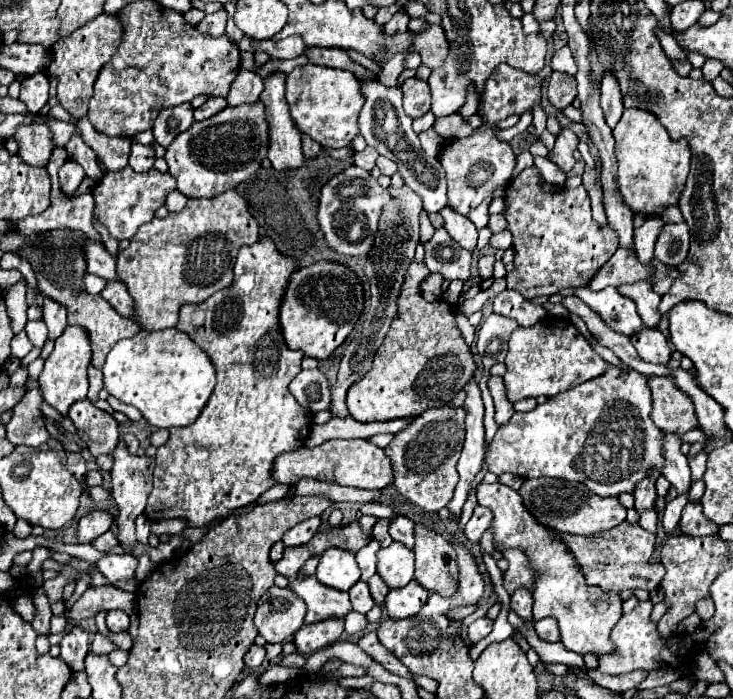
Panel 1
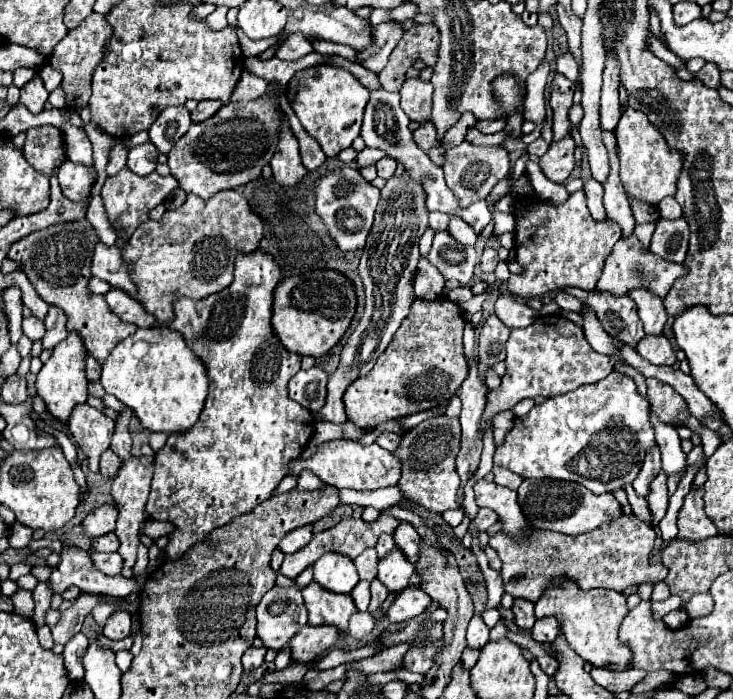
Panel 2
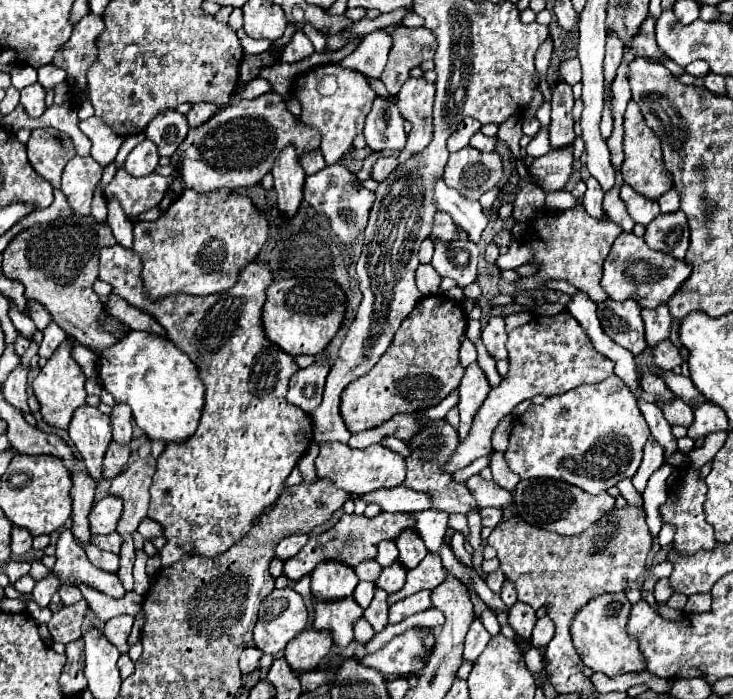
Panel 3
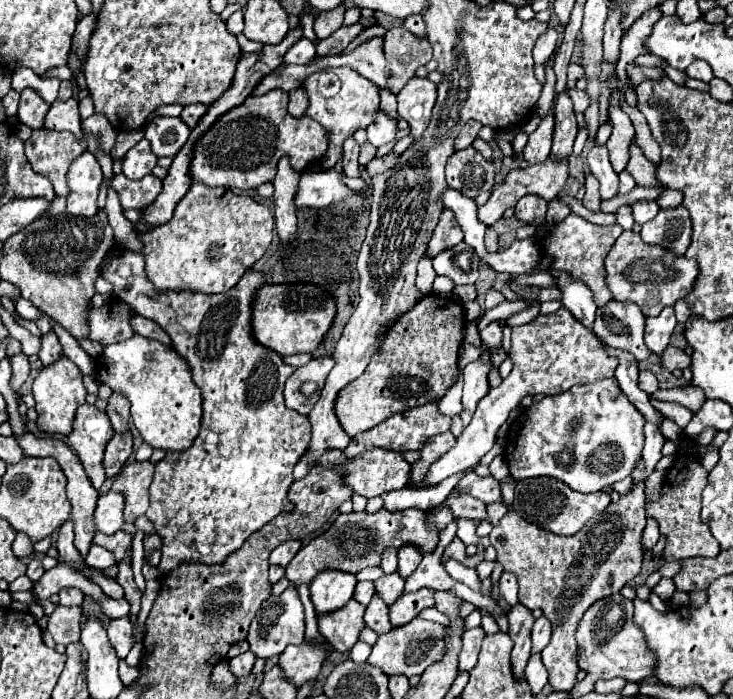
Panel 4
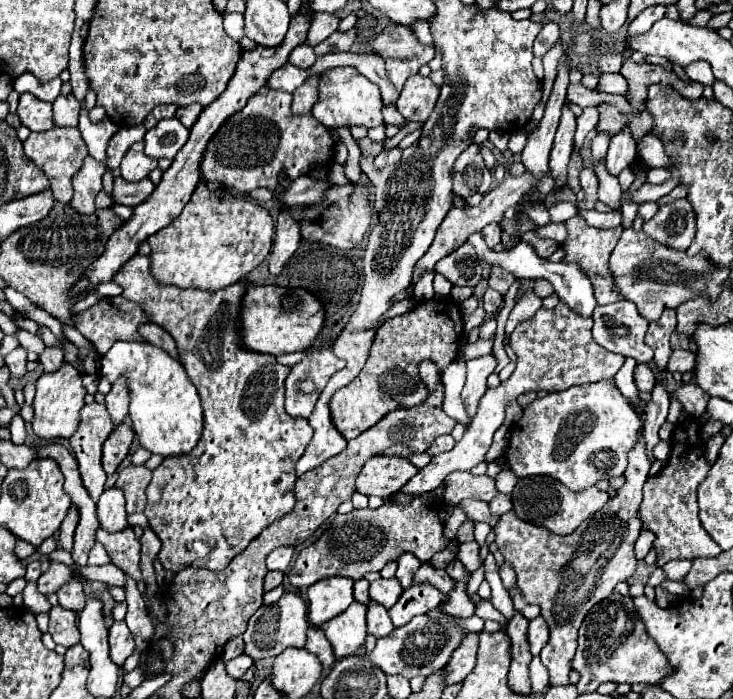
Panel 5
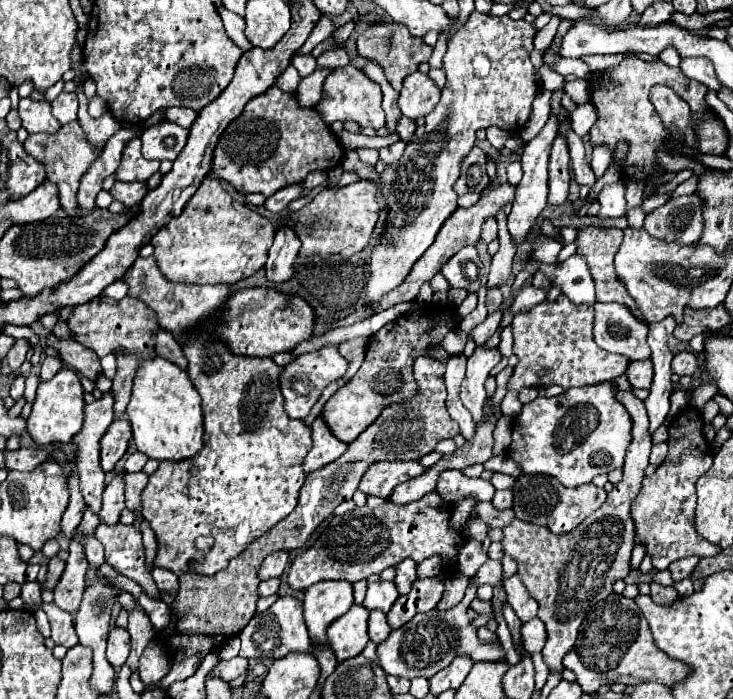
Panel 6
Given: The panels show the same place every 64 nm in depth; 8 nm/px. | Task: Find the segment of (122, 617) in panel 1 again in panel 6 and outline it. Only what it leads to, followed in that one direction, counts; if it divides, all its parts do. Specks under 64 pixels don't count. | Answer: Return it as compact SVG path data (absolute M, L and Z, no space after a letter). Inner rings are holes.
M112 628L110 638L108 638L108 648L106 648L106 660L114 666L120 668L130 652L130 634L124 628Z

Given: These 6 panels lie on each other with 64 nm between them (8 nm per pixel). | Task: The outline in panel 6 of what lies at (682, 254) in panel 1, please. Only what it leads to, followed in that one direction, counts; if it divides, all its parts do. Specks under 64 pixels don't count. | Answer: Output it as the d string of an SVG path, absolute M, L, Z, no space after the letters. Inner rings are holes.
M696 192L688 196L674 196L664 206L646 214L644 230L666 242L692 244L704 230L702 210L704 200Z

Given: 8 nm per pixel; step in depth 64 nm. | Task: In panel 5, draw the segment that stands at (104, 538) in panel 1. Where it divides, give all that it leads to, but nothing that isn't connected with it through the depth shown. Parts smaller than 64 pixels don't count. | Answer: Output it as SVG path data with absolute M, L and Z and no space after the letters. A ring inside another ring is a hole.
M100 528L96 532L96 542L106 548L110 562L124 574L128 574L136 582L144 580L140 572L140 542L132 528L124 528L120 532L106 532Z

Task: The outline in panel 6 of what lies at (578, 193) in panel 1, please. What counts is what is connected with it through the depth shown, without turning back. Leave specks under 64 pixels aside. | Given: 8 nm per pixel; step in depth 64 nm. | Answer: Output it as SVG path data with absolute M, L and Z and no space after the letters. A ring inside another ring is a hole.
M588 226L584 230L578 230L578 238L576 238L576 244L578 244L578 252L586 256L588 260L588 266L590 266L590 272L594 276L594 282L596 282L596 300L598 302L618 302L618 304L624 304L626 308L632 310L632 314L646 324L646 320L642 318L642 312L638 310L636 302L630 298L630 294L626 292L622 280L618 278L616 270L614 270L614 256L622 244L622 230L618 228L600 228L600 226Z

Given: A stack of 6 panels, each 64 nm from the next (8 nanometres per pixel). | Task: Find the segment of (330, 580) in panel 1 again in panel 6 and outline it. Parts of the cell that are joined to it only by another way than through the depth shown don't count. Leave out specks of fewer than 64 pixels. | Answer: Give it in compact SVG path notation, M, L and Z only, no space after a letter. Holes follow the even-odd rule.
M318 582L318 586L310 586L304 592L304 620L312 646L330 646L326 628L346 614L352 604L352 584L348 582Z

